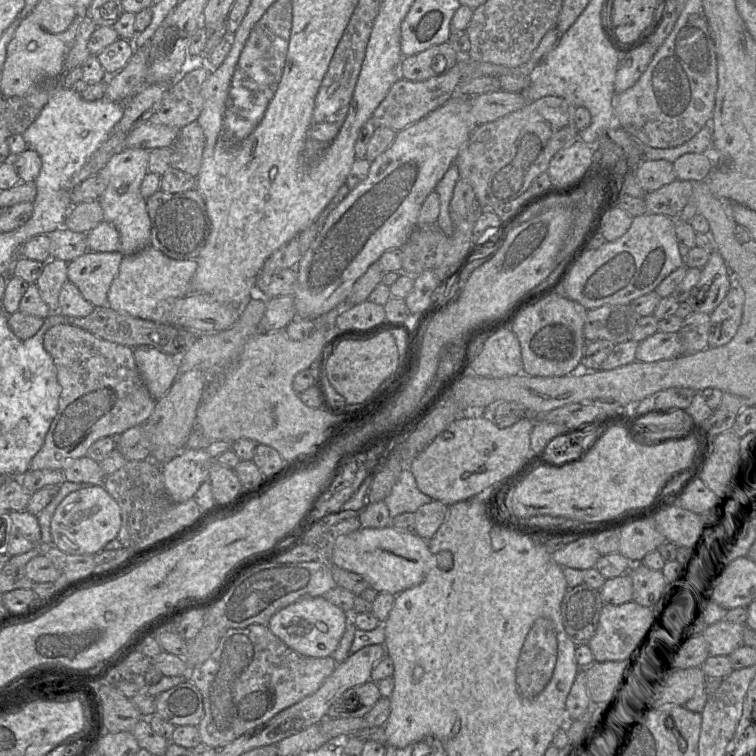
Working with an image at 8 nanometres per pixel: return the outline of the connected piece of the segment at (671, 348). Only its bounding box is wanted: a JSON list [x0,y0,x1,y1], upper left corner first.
[636,331,682,362]

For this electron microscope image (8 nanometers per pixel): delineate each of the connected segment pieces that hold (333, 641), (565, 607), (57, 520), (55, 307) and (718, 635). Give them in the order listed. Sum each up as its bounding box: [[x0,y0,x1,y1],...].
[[267,596,352,658],[561,583,603,647],[50,485,120,555],[35,259,68,313],[703,620,746,656]]

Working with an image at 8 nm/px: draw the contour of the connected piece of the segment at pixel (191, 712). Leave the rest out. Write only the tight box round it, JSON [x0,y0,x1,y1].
[155,680,204,726]

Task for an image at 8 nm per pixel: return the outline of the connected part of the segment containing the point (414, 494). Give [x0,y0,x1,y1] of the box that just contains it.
[384,470,433,519]

